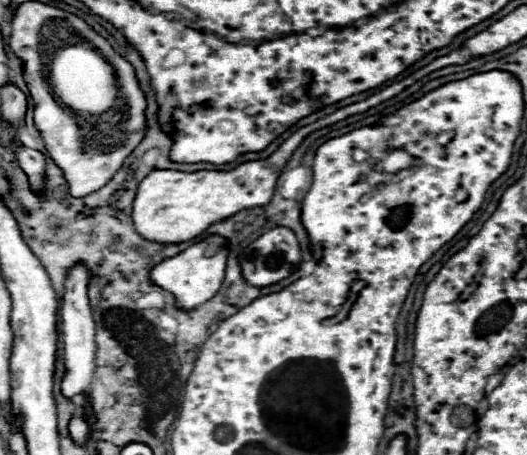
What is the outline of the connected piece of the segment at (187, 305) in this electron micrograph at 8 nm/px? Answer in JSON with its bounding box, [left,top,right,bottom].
[149,235,227,311]

